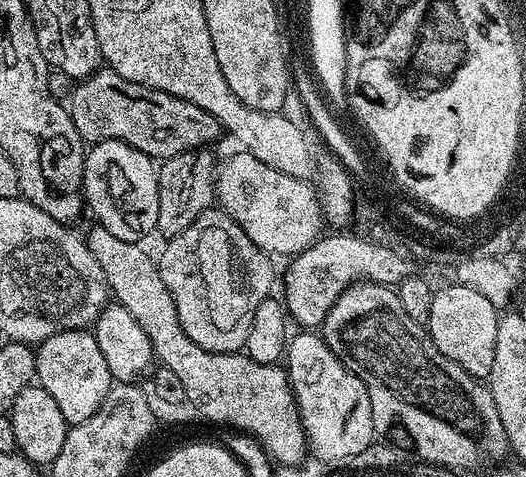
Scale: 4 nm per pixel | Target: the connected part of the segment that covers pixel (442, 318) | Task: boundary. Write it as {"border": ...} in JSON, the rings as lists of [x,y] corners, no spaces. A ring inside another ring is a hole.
{"border":[[[460,285],[445,287],[434,294],[431,301],[431,317],[427,330],[431,341],[435,341],[435,349],[447,357],[447,361],[455,361],[459,369],[466,371],[478,381],[488,380],[491,365],[495,361],[495,337],[497,336],[498,308],[487,301],[482,294]]]}

